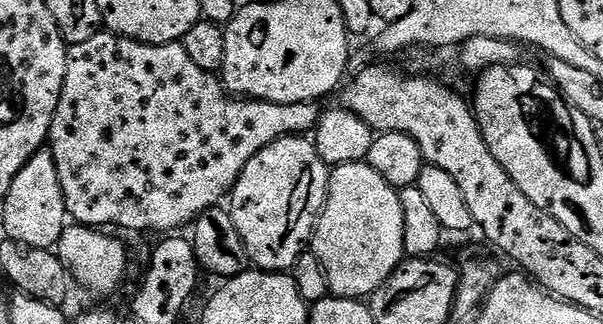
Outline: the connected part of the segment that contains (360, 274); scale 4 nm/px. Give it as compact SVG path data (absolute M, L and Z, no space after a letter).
M367 161L335 167L328 176L328 198L316 221L310 250L324 266L328 289L335 297L367 299L406 258L397 187L382 180Z

